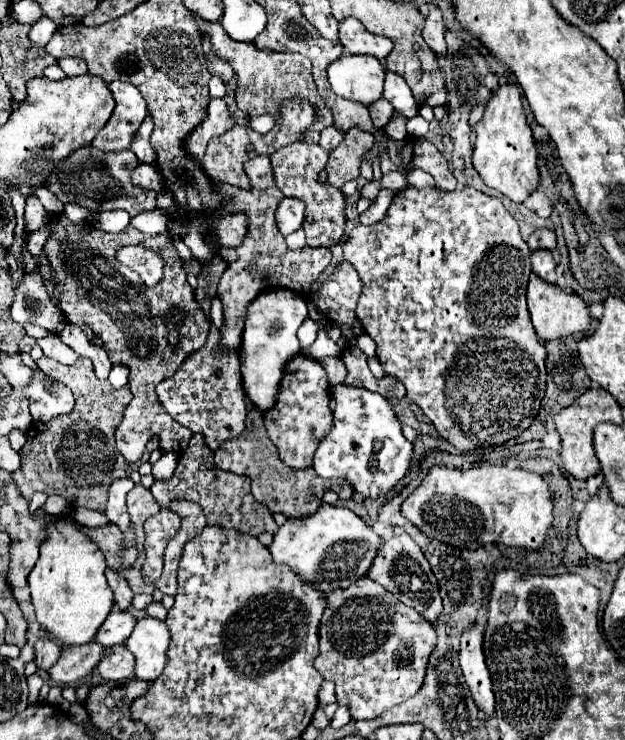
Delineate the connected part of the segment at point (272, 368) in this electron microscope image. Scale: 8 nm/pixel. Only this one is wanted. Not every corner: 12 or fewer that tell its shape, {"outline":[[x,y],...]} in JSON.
{"outline":[[289,289],[247,307],[239,349],[247,399],[275,405],[301,353],[305,299]]}

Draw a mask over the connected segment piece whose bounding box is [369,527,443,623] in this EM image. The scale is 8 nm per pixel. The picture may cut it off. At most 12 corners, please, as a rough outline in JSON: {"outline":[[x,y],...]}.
{"outline":[[401,527],[369,577],[431,623],[443,601],[431,565]]}

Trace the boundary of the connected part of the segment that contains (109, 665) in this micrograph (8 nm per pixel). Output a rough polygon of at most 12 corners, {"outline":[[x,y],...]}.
{"outline":[[125,645],[103,653],[97,669],[109,681],[131,679],[135,659]]}

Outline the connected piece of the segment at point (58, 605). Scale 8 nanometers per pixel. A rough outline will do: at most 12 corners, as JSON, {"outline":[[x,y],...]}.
{"outline":[[69,513],[29,573],[37,621],[93,641],[113,607],[105,557]]}

